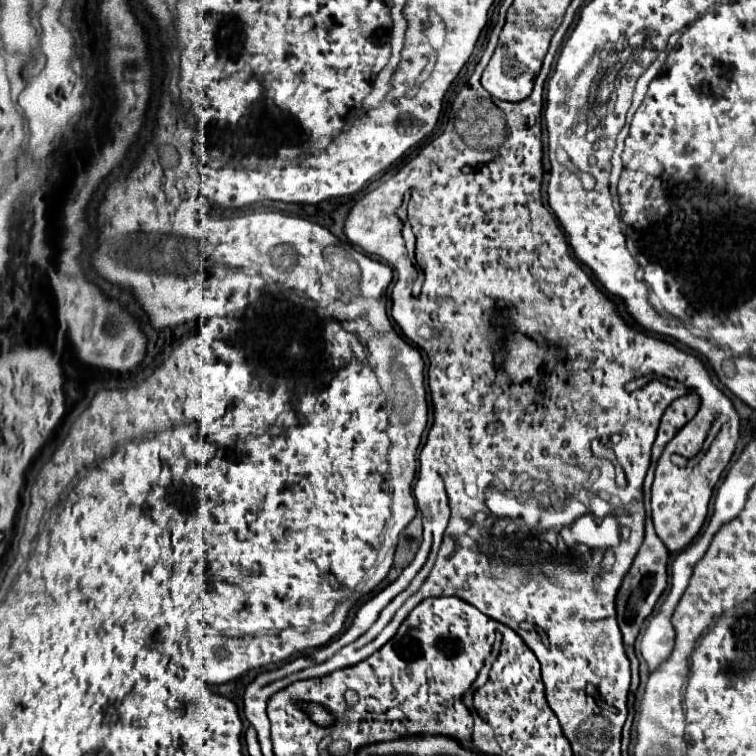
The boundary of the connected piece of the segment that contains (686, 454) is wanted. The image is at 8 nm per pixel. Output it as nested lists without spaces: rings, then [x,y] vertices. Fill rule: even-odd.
[[[699,407],[697,415],[667,443],[667,447],[663,449],[663,453],[657,461],[655,481],[653,481],[653,489],[651,489],[653,525],[655,525],[659,539],[671,553],[681,551],[699,533],[699,529],[707,517],[715,483],[718,483],[725,467],[729,465],[729,461],[735,453],[735,443],[739,439],[739,417],[733,409],[733,413],[729,415],[729,421],[721,427],[715,441],[707,449],[705,463],[703,463],[703,457],[699,461],[695,461],[695,455],[701,453],[701,447],[703,447],[703,441],[707,437],[711,423],[713,423],[713,417],[703,417],[703,411]],[[695,475],[699,475],[699,479],[695,479]]]

